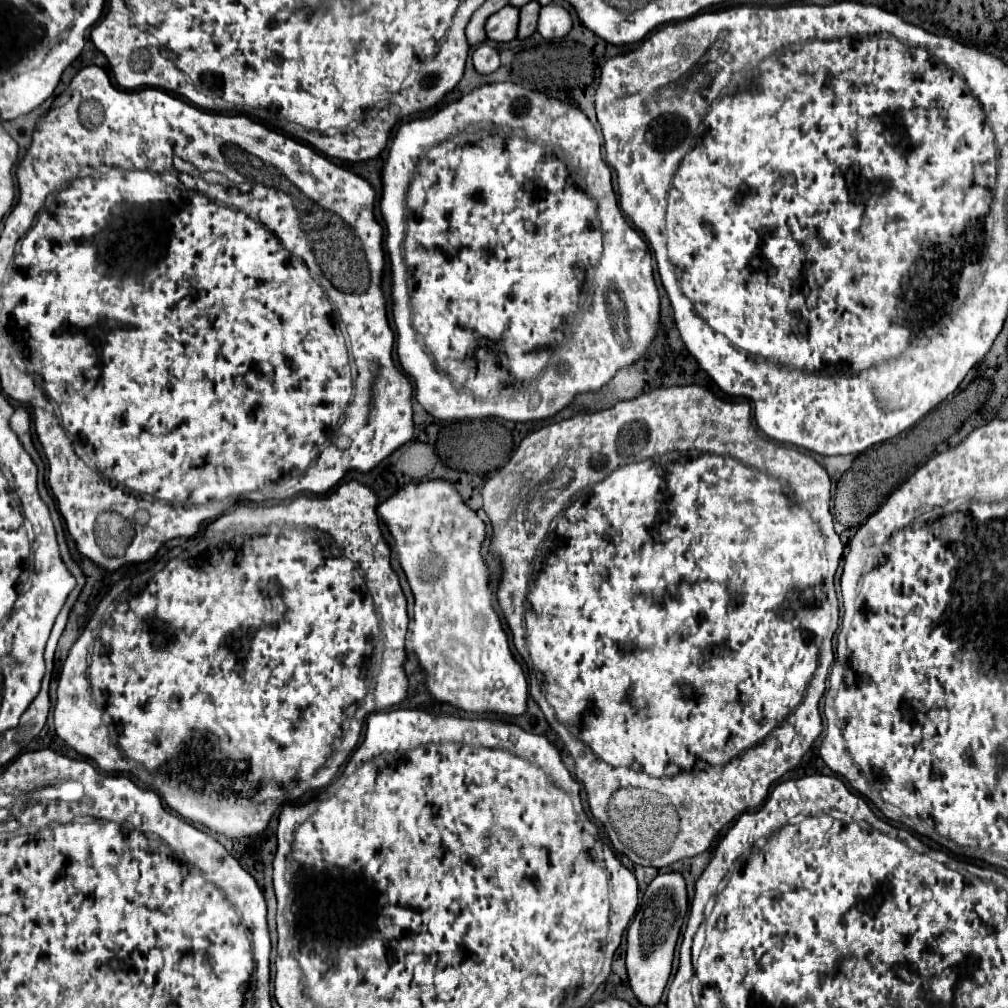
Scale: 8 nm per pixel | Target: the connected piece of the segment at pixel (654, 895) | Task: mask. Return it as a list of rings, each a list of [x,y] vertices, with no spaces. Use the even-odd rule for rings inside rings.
[[[669,871],[657,875],[637,909],[637,915],[633,923],[627,929],[627,973],[629,973],[629,985],[637,999],[643,1005],[657,1005],[665,987],[661,987],[663,979],[667,985],[667,979],[673,969],[673,957],[675,957],[675,945],[683,927],[683,921],[689,911],[689,899],[687,899],[687,885],[679,871]],[[665,965],[665,971],[663,971]]]

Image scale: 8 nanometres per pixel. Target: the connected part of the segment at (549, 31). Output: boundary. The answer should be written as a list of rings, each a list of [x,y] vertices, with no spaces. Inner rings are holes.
[[[549,3],[545,7],[541,7],[541,15],[539,15],[539,25],[537,31],[545,37],[545,39],[555,39],[555,37],[565,37],[573,27],[573,19],[571,13],[555,3]]]

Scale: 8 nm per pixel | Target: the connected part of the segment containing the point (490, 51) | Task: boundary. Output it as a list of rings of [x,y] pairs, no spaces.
[[[485,43],[479,45],[479,47],[473,51],[471,59],[473,59],[473,65],[475,65],[477,73],[483,73],[483,75],[493,73],[493,71],[499,67],[499,53],[497,53],[493,47],[485,45]]]

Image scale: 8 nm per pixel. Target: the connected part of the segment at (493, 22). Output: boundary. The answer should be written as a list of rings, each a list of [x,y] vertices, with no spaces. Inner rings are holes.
[[[507,5],[487,19],[485,31],[489,39],[505,43],[517,37],[517,25],[519,25],[519,9],[513,5]]]

